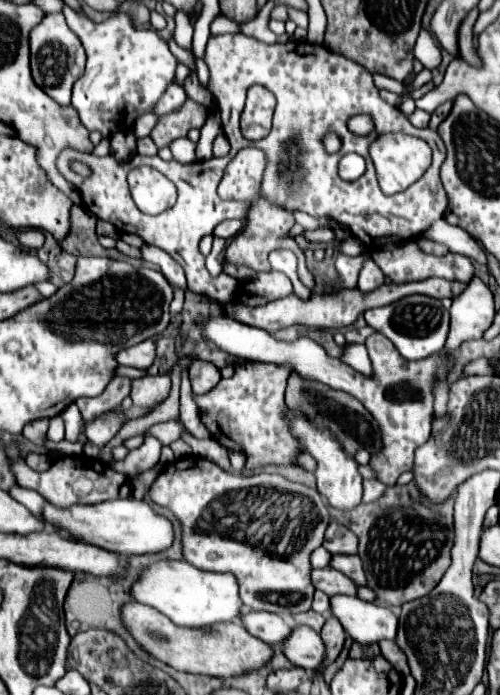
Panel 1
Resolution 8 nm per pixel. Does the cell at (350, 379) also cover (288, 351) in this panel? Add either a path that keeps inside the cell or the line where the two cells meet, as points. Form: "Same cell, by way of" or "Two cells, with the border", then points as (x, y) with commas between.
Same cell, by way of (319, 364)

